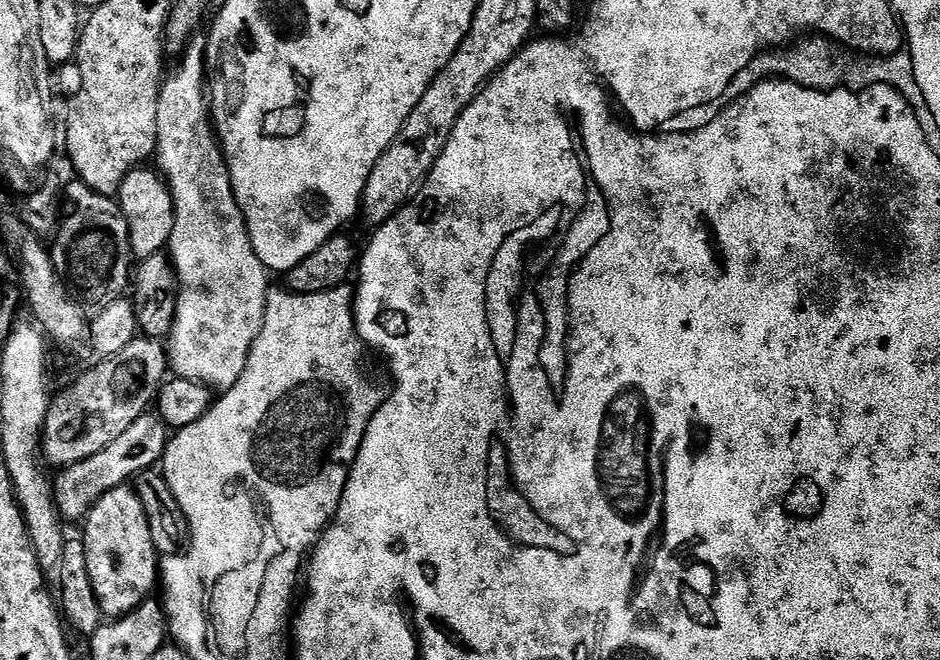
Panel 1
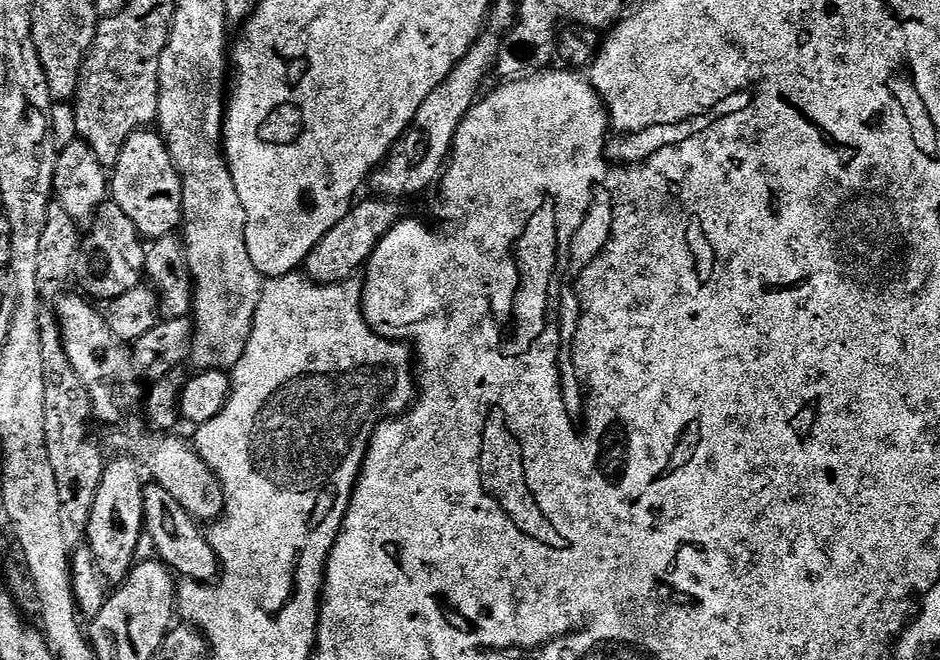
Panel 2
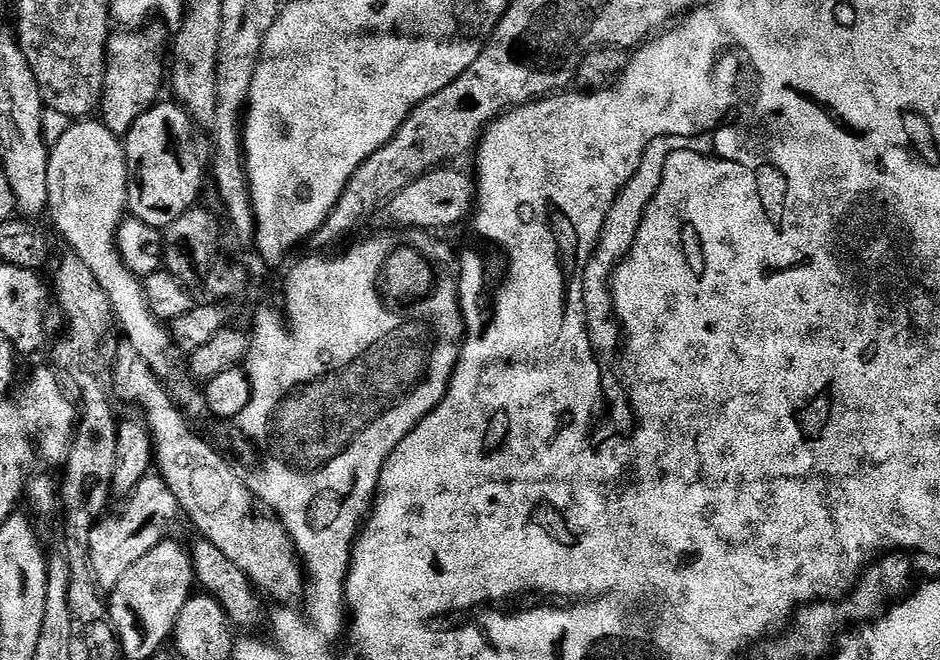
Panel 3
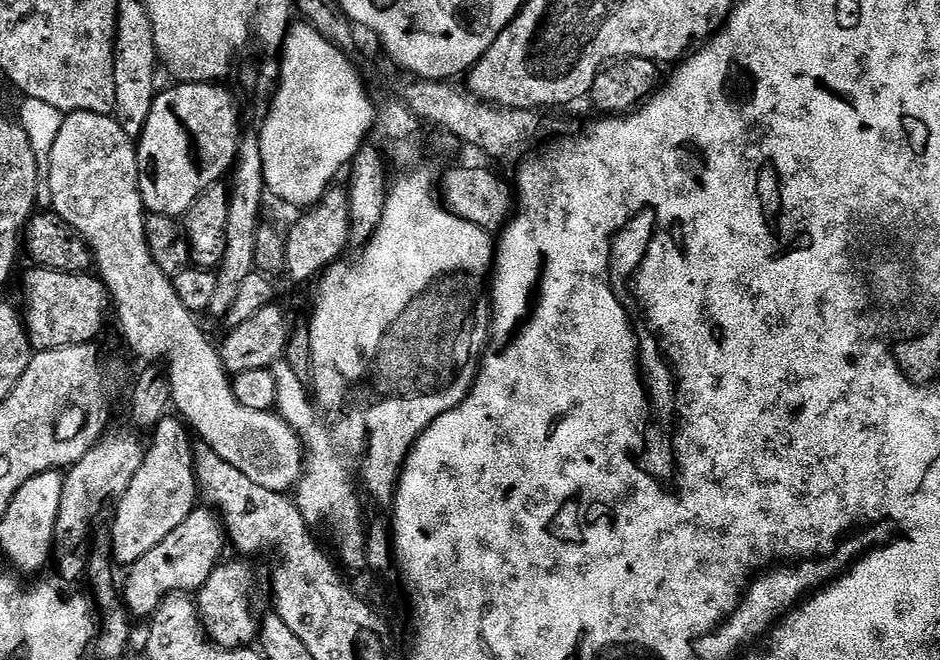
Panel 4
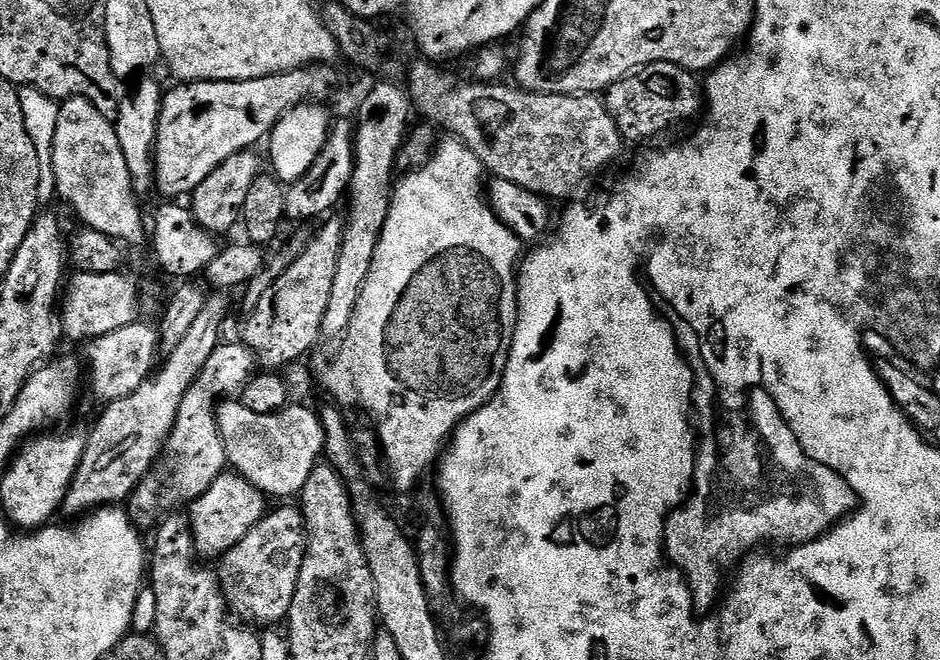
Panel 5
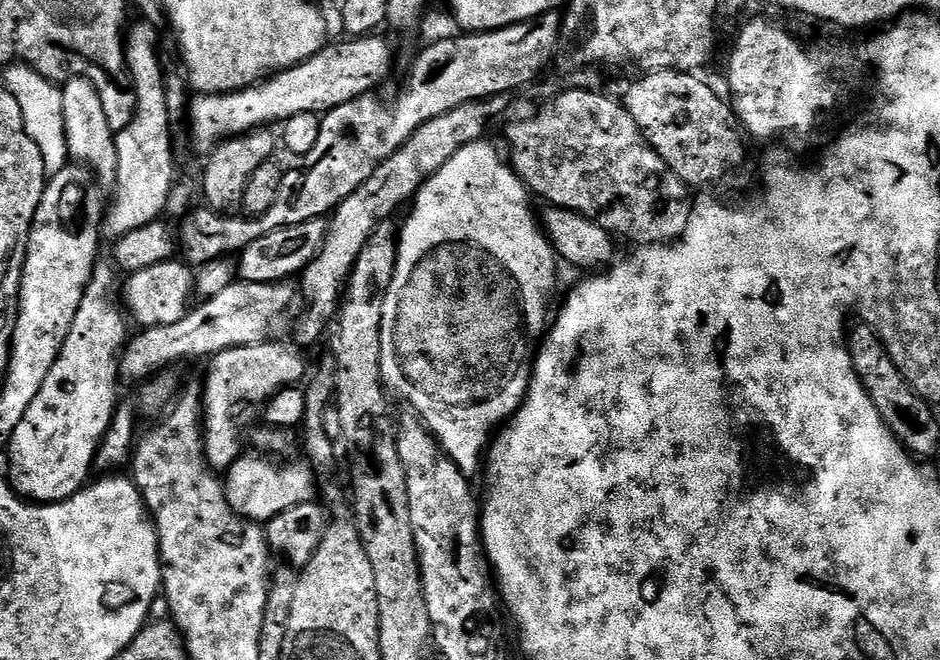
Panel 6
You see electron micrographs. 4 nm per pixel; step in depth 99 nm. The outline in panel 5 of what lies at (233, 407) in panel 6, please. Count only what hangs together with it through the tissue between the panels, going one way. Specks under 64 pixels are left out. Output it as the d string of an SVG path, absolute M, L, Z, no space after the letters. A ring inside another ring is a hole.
M242 342L221 343L220 347L214 350L214 354L210 354L206 366L198 374L190 390L186 390L182 406L178 406L178 418L174 418L174 428L168 435L166 455L162 460L165 472L161 476L156 476L157 474L145 476L144 481L133 490L126 501L127 514L137 529L155 529L165 513L175 509L172 507L176 503L187 505L197 500L199 496L206 494L206 490L210 490L210 486L214 486L216 479L226 471L229 462L220 427L216 421L218 401L243 393L244 387L248 385L253 375L254 357L252 351Z

